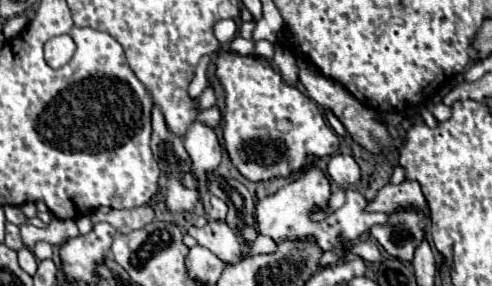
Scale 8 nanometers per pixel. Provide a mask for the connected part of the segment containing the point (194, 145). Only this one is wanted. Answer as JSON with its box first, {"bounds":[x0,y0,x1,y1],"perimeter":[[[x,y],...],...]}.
{"bounds":[184,122,222,184],"perimeter":[[[194,122],[188,128],[188,134],[184,138],[186,152],[192,160],[192,176],[198,184],[206,182],[206,176],[218,168],[222,160],[222,148],[220,142],[210,126],[204,126],[200,122]]]}

